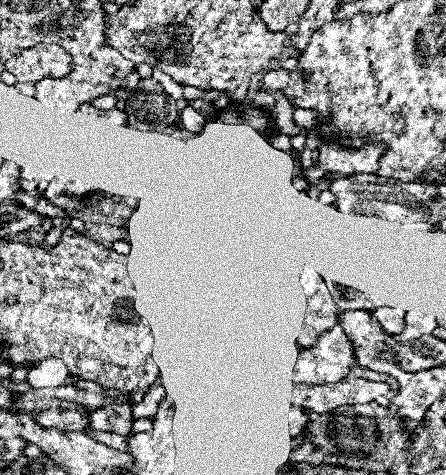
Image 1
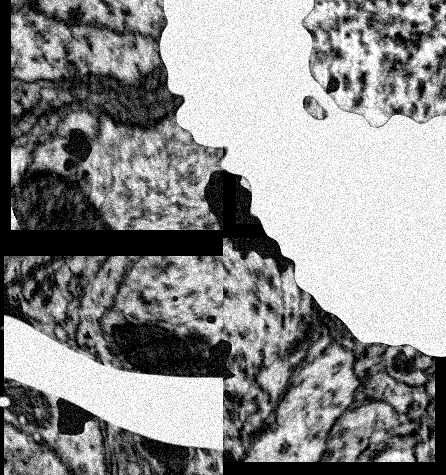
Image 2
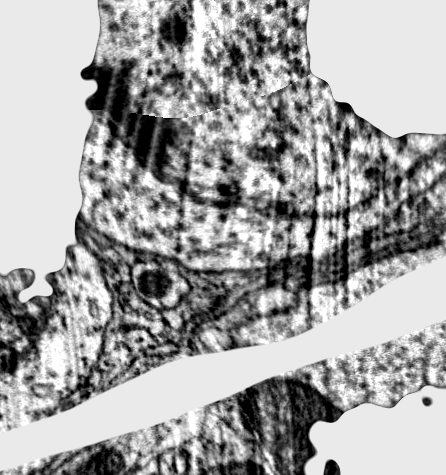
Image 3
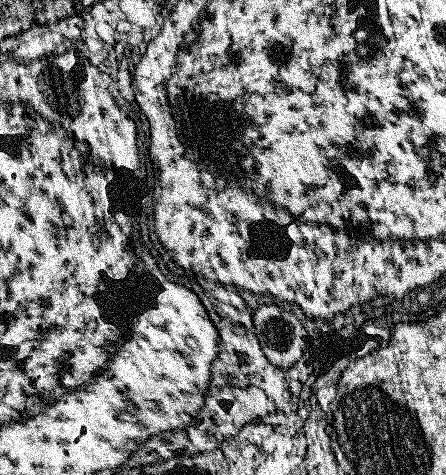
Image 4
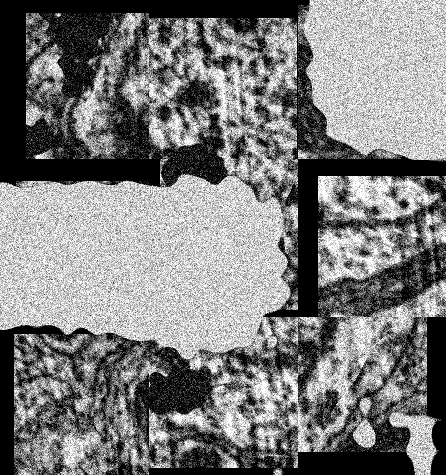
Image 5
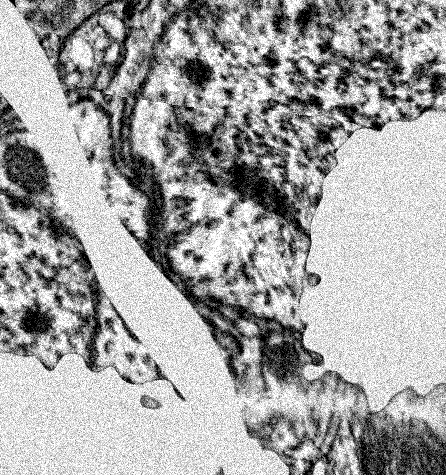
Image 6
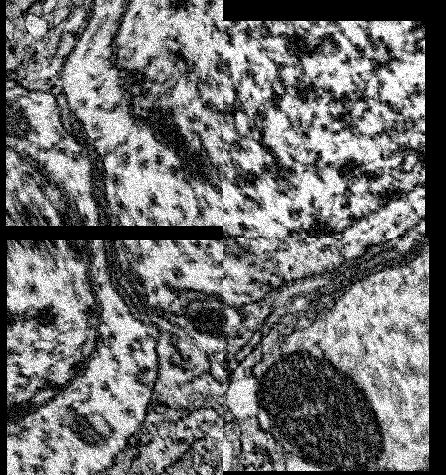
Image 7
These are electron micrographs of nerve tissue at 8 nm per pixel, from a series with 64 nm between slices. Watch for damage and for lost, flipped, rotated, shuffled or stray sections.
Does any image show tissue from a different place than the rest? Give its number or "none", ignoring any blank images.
1

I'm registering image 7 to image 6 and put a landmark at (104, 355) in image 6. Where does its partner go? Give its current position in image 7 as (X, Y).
(111, 338)

